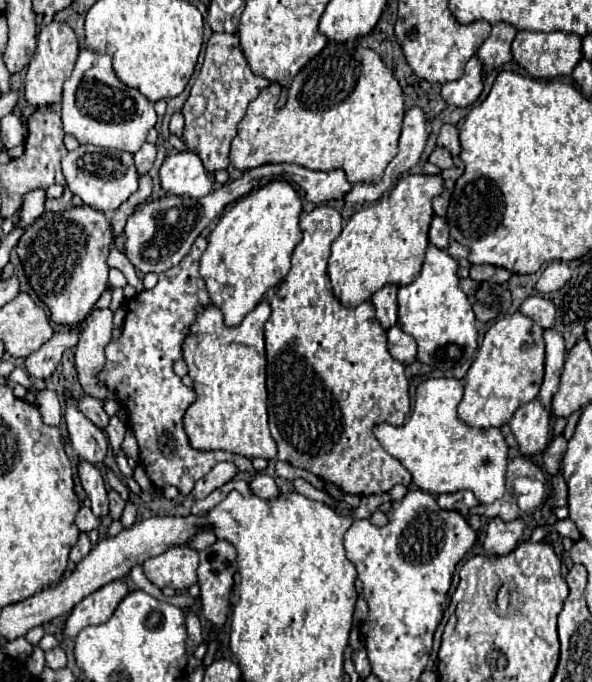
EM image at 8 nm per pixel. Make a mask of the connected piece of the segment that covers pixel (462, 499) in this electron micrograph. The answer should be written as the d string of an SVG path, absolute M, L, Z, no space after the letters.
M462 490L462 492L454 492L454 494L440 494L438 504L444 510L456 510L468 518L470 510L476 508L480 502L476 500L476 496L470 490Z

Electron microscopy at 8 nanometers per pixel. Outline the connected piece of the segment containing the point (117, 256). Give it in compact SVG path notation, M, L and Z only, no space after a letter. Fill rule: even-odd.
M112 248L110 250L110 258L108 258L108 264L112 266L112 268L118 268L124 276L126 276L126 280L128 280L128 284L130 286L134 286L138 292L142 292L144 290L144 286L142 286L142 280L136 276L136 270L134 270L134 266L130 264L130 260L122 254L122 252L118 252L116 248Z

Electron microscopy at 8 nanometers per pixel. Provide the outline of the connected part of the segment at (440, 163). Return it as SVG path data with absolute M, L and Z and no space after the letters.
M436 146L436 150L430 154L428 160L430 160L432 164L436 164L438 168L442 168L442 170L454 166L454 162L452 162L452 154L450 154L446 148L442 148L442 146Z

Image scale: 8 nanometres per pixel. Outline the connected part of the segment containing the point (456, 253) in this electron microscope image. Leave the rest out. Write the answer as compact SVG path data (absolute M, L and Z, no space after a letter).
M452 240L452 242L450 242L450 248L448 248L448 254L460 264L460 268L464 268L462 274L466 274L466 272L470 270L470 262L468 262L470 250L468 250L466 246L462 246L462 244L458 244L456 240Z

